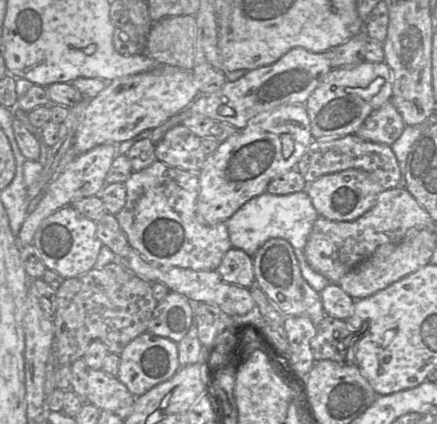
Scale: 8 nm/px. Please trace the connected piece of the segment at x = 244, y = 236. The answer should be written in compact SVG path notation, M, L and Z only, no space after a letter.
M265 191L242 205L226 221L226 225L232 247L245 251L251 257L271 238L287 240L294 249L302 277L315 291L320 293L331 282L310 267L304 254L304 247L318 216L306 191L285 195L275 195Z

